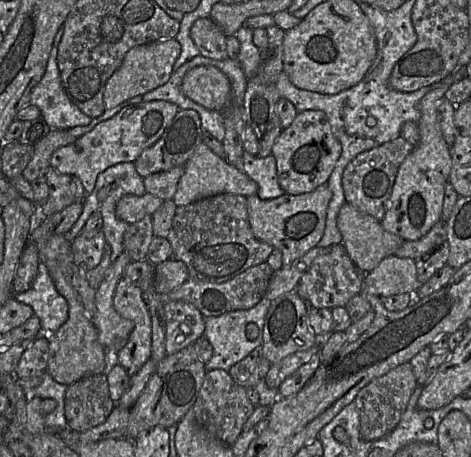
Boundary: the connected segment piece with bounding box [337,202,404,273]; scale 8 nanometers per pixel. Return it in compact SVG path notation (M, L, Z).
M348 202L339 210L337 226L347 254L361 273L368 273L382 259L394 255L404 241Z

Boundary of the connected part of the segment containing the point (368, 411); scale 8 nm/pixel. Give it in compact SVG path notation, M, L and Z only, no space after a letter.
M405 362L364 386L355 398L360 415L361 438L366 441L377 440L393 431L406 411L409 399L417 385L411 363Z

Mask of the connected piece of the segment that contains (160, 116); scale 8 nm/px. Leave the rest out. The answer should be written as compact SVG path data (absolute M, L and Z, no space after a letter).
M166 100L128 105L73 143L58 148L50 158L50 167L61 174L78 177L88 195L93 191L98 175L108 167L121 162L135 162L143 150L161 137L179 110L176 104Z

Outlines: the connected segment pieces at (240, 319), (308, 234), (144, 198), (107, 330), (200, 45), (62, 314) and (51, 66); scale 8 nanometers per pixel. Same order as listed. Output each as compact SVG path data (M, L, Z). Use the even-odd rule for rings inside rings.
M266 296L252 308L246 310L234 310L226 312L219 316L205 317L205 337L213 347L211 359L205 363L205 370L223 369L229 372L230 368L246 357L255 348L260 348L263 342L264 321L267 311L270 307L271 300ZM249 323L255 323L259 329L258 336L255 339L249 339L246 335L246 326Z
M325 183L310 192L297 195L284 193L276 198L262 200L256 194L246 196L246 198L248 219L253 235L280 250L282 267L287 267L317 246L321 240L325 230L327 209L332 198L332 191Z
M145 193L142 196L128 194L123 196L116 204L116 216L131 224L143 219L146 215L152 215L163 203L161 198Z
M126 252L112 262L104 279L96 289L95 313L92 321L98 331L99 343L108 350L112 360L115 353L127 341L133 330L133 322L120 316L114 307L116 286L132 260Z
M199 18L190 29L190 36L201 55L212 59L227 59L227 36L210 18Z
M39 261L38 273L29 290L12 293L17 301L32 307L44 334L54 334L69 316L67 300L57 291L46 265Z
M63 26L55 36L46 70L39 83L32 89L30 103L40 109L41 117L51 129L67 130L88 125L92 118L85 115L67 97L57 64L58 46L62 39Z

